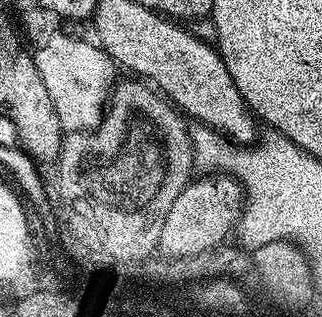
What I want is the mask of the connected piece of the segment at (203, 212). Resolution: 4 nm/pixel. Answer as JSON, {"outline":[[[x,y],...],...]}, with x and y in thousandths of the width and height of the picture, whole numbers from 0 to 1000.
{"outline":[[[637,549],[621,562],[590,565],[531,662],[519,662],[497,763],[497,792],[516,808],[618,801],[702,767],[699,741],[727,729],[748,678],[755,596],[742,568],[708,549]]]}

